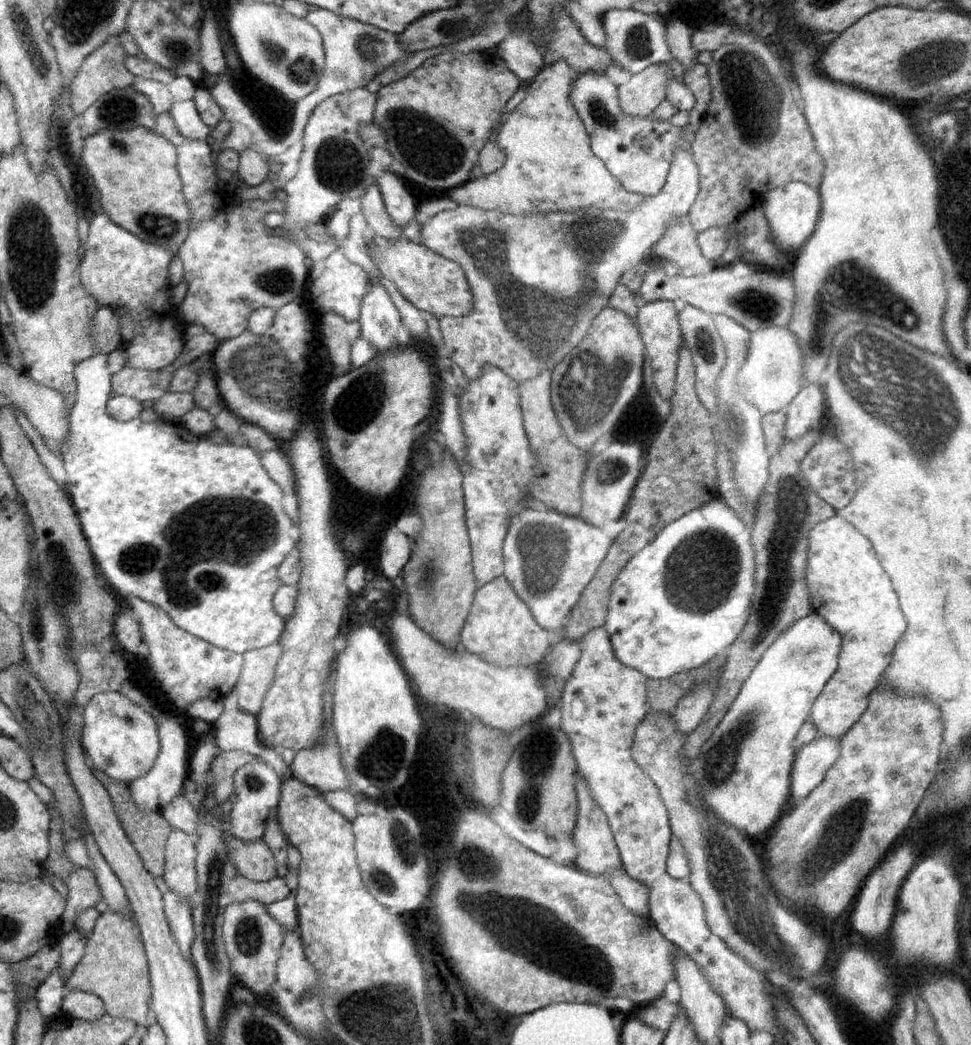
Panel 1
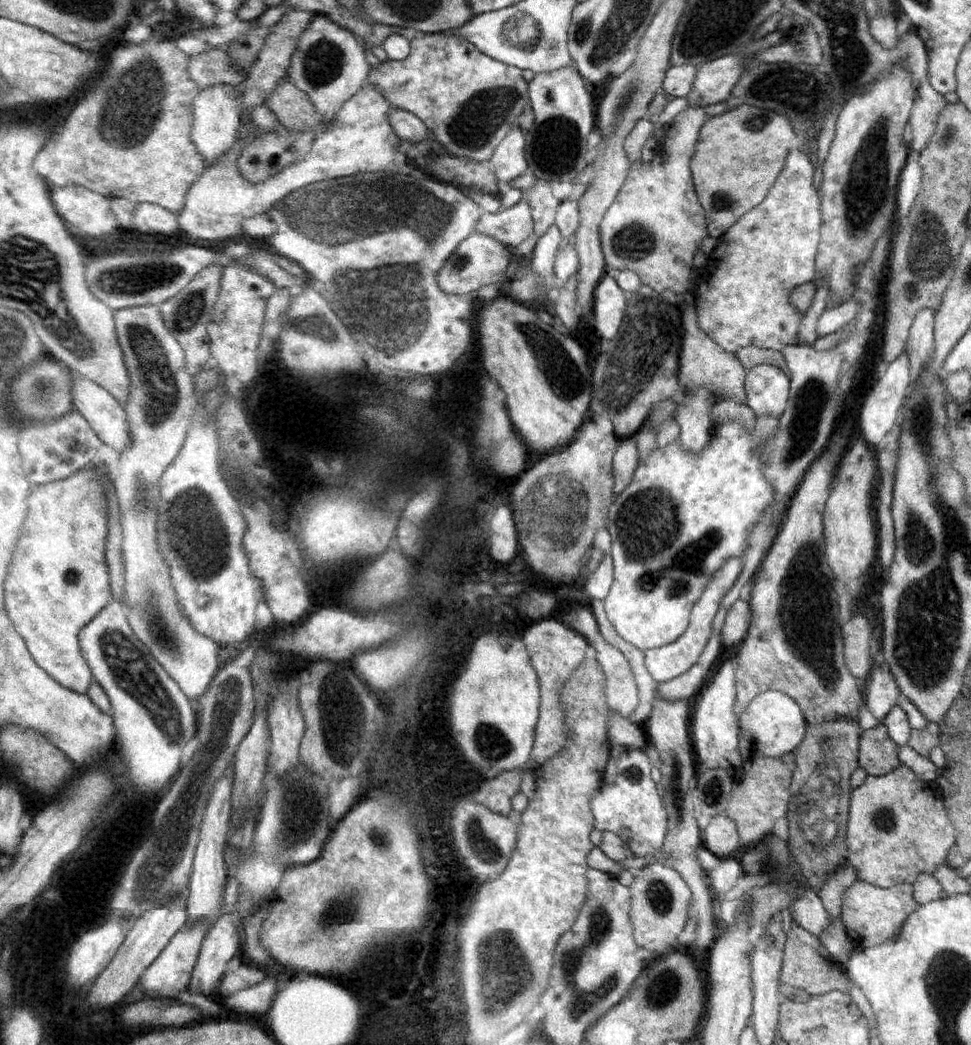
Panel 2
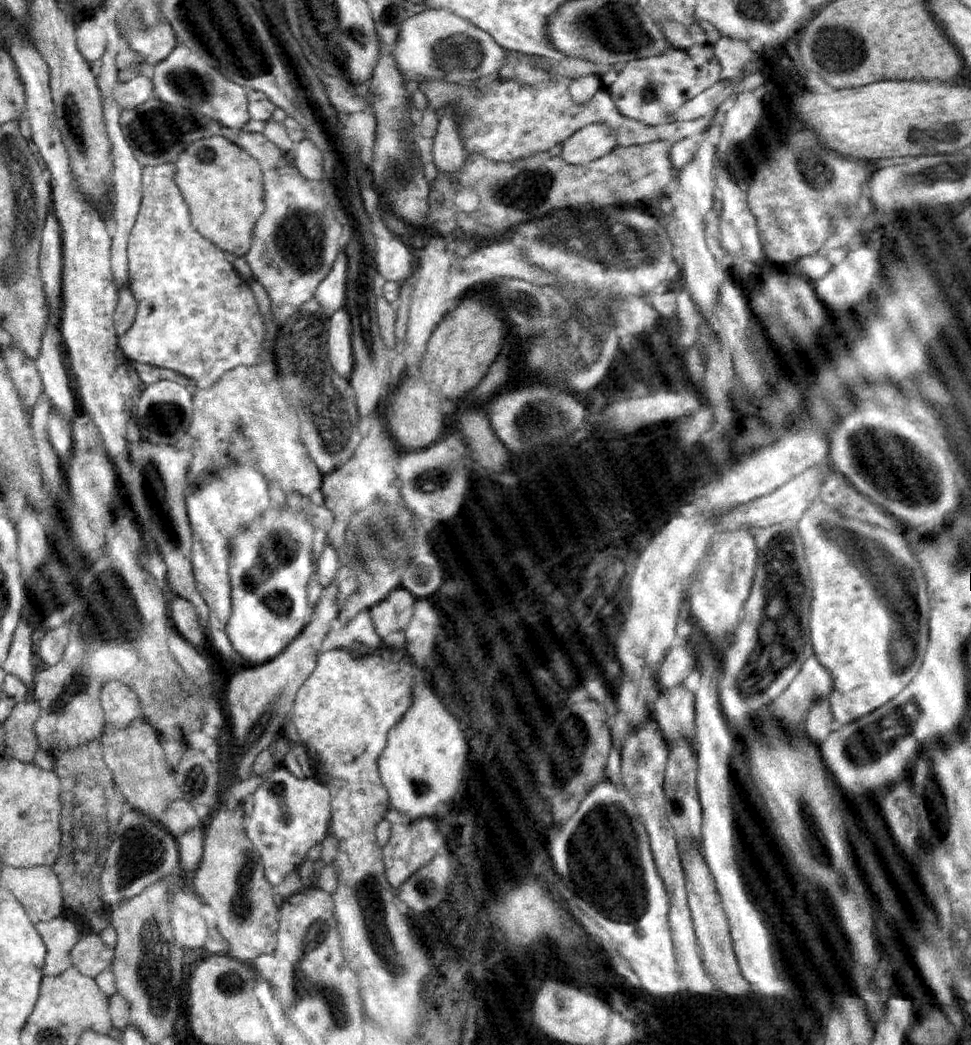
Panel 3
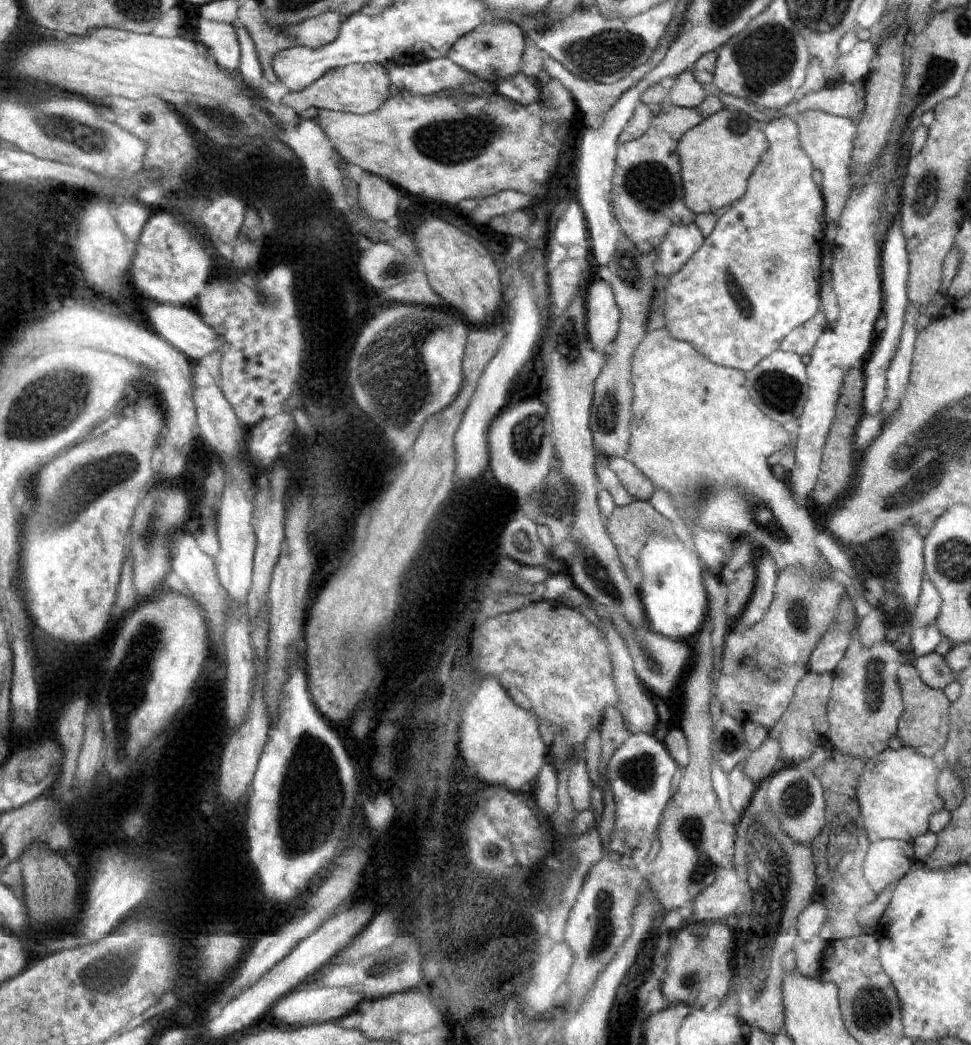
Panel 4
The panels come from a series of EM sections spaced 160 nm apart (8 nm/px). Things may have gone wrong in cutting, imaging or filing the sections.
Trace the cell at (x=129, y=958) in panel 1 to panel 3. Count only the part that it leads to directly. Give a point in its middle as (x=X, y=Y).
(x=91, y=956)

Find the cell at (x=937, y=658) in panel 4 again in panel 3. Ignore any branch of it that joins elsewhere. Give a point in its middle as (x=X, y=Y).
(x=0, y=712)

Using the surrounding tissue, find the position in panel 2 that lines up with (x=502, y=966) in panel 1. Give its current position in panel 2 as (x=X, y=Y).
(x=388, y=942)

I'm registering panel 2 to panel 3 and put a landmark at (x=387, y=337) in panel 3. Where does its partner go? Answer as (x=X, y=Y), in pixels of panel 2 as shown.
(x=562, y=308)

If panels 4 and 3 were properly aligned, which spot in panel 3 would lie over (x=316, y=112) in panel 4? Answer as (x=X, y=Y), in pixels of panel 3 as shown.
(x=644, y=163)

